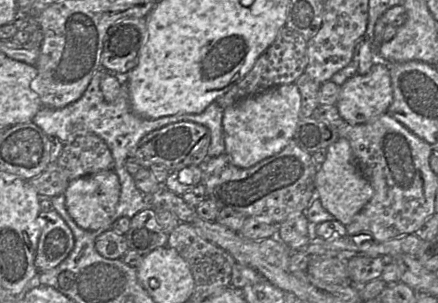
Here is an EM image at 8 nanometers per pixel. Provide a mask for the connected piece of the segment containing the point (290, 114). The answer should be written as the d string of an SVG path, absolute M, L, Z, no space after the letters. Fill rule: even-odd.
M296 83L272 87L224 109L225 153L233 165L250 168L279 153L293 139L300 120L301 95Z

